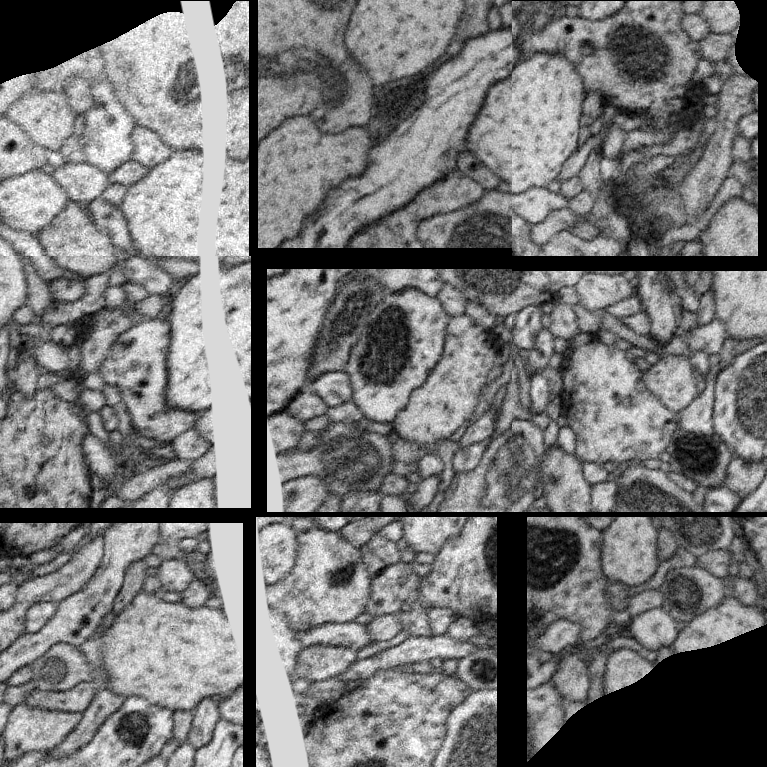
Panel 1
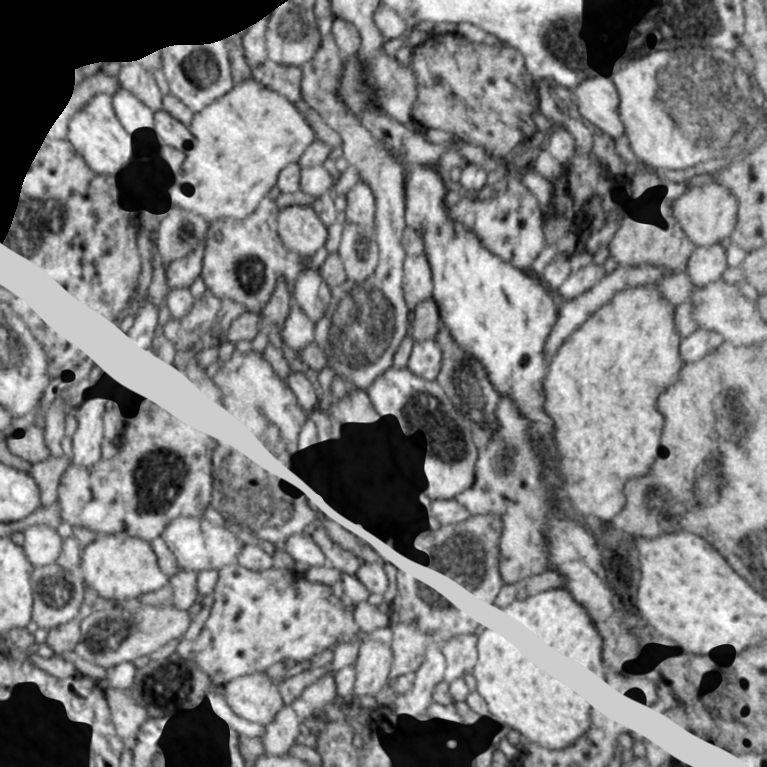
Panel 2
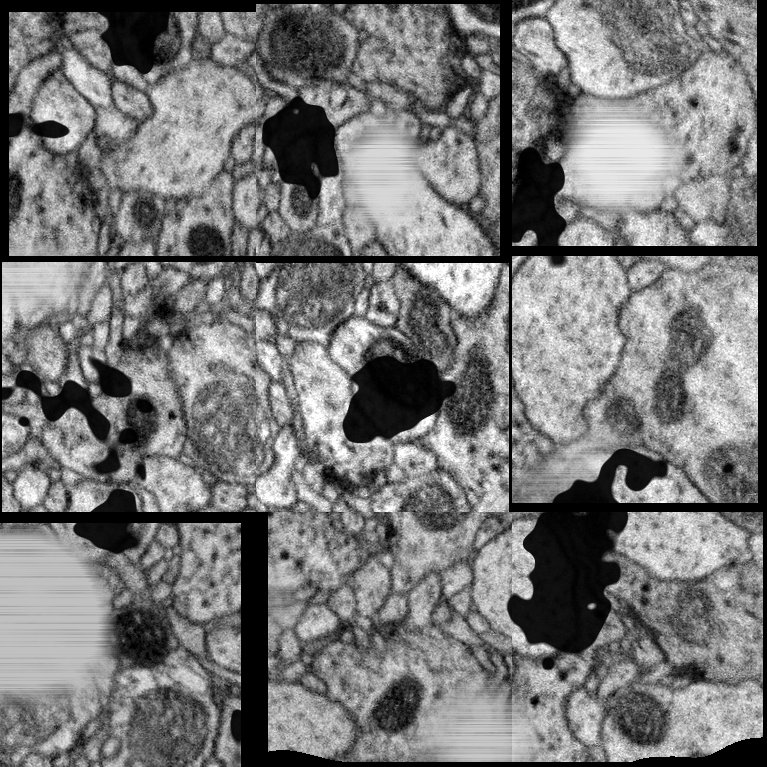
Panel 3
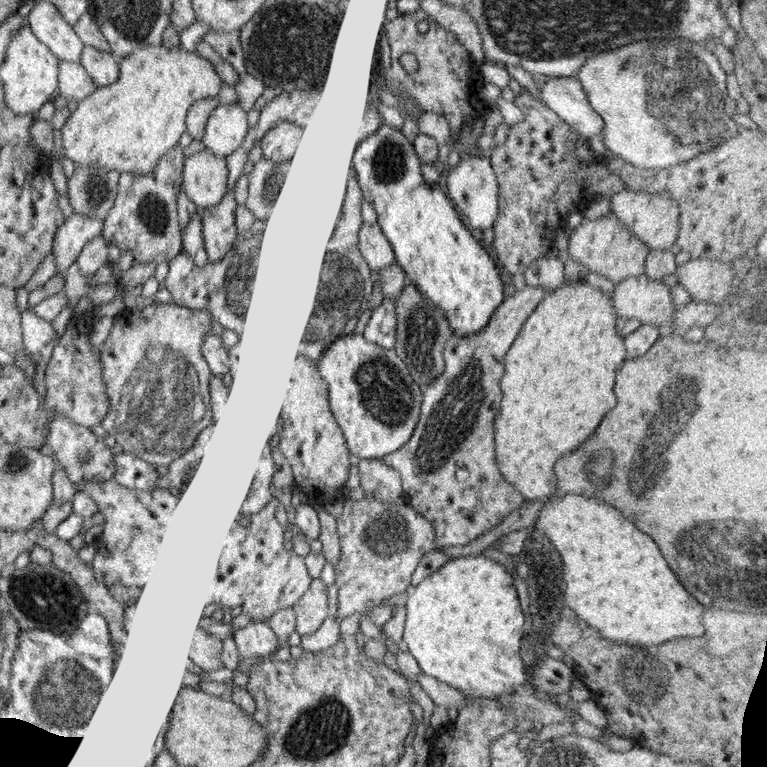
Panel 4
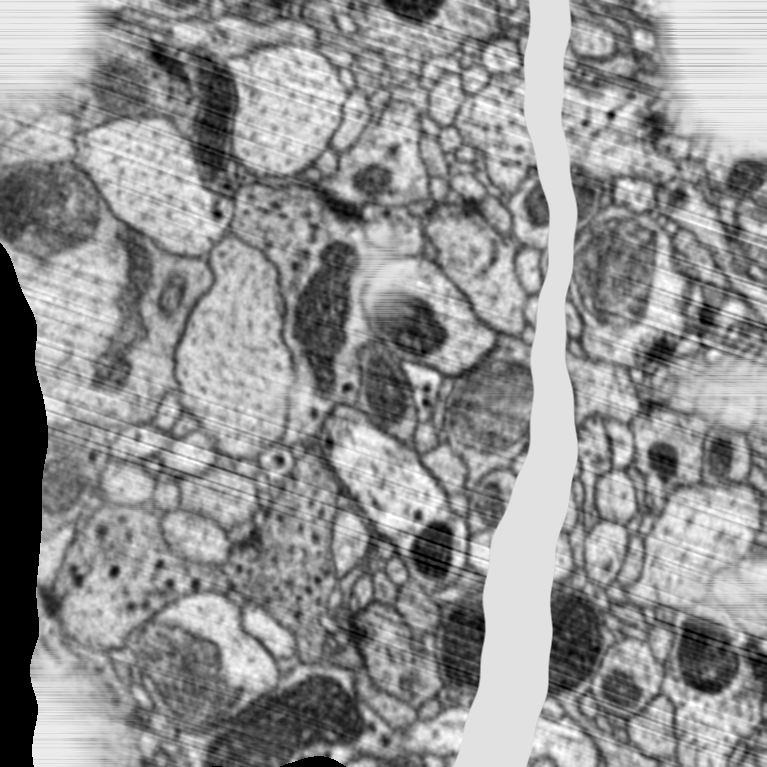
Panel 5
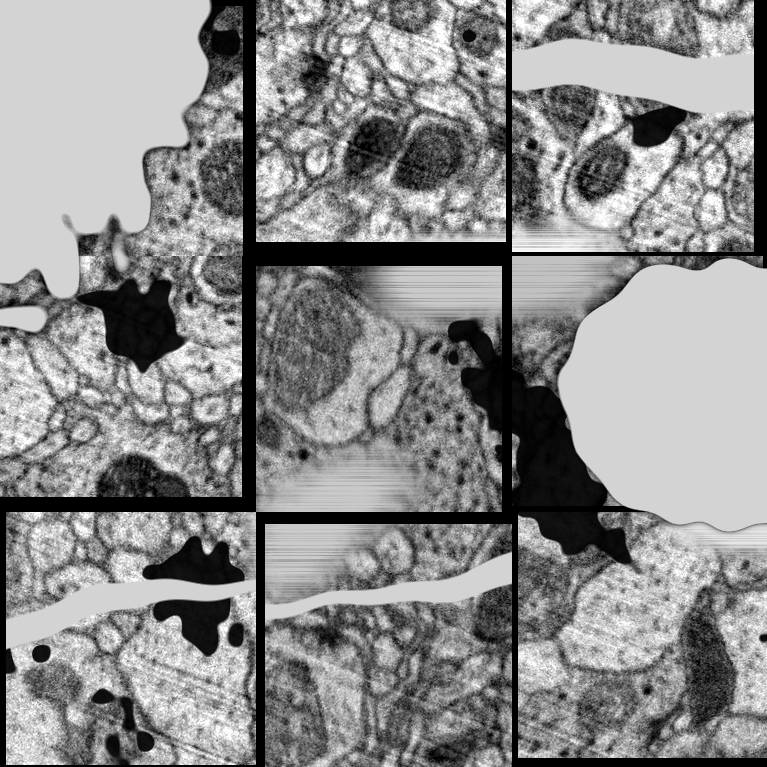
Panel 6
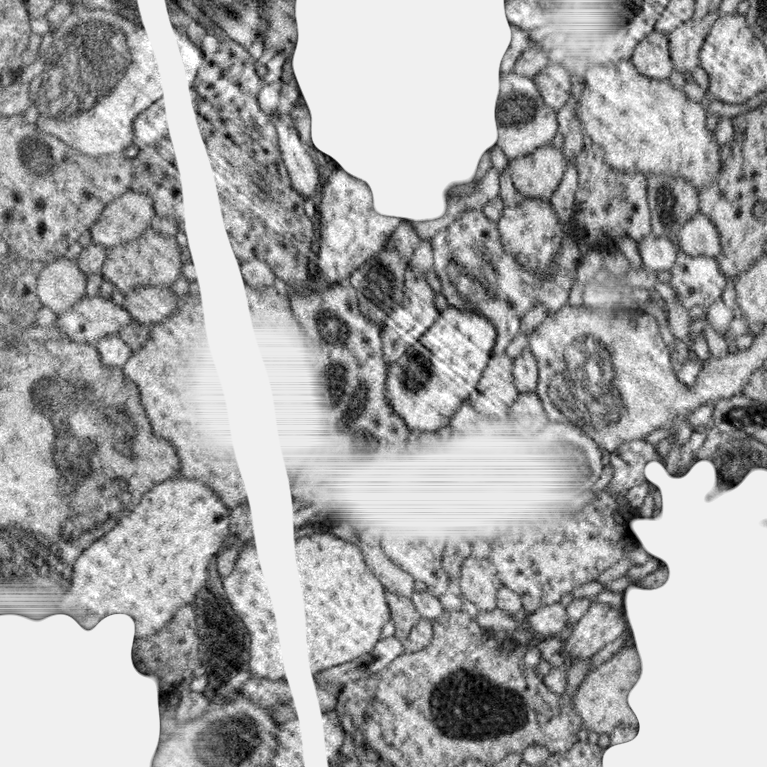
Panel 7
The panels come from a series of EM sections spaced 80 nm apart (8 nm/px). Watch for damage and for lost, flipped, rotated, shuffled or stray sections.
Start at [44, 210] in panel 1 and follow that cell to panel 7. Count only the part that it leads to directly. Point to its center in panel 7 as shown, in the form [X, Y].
[126, 218]

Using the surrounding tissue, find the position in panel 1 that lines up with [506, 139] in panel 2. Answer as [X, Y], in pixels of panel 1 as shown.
[64, 412]

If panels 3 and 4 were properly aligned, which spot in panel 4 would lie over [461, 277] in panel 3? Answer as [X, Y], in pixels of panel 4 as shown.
[465, 309]

